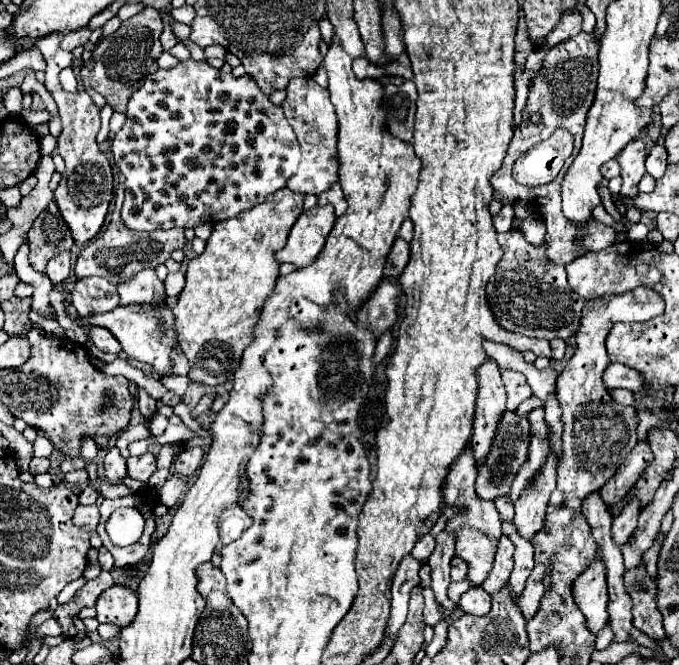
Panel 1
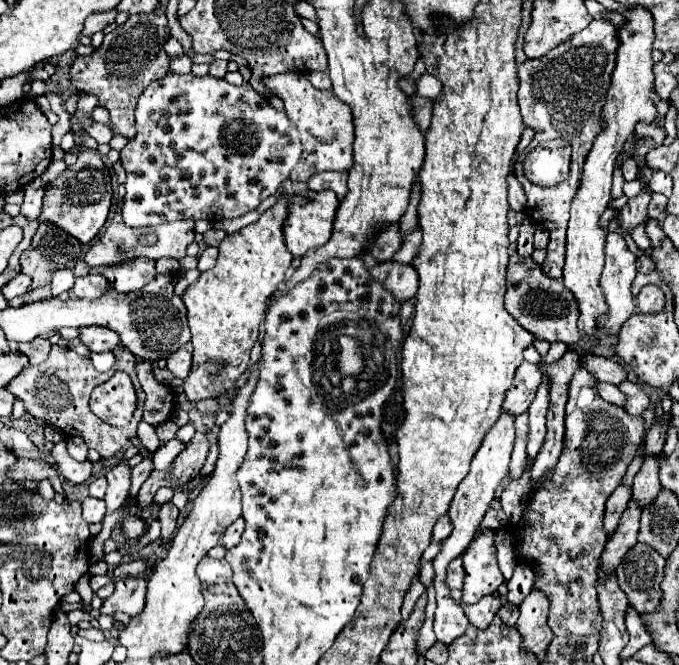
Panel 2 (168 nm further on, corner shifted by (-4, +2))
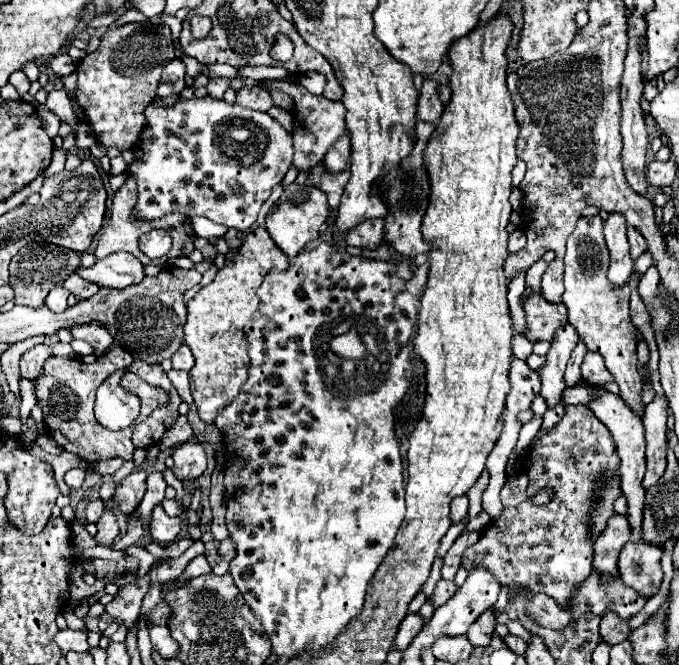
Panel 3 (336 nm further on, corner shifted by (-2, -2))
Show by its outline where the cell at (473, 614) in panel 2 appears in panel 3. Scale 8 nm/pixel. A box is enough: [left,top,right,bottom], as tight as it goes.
[468,610,496,646]

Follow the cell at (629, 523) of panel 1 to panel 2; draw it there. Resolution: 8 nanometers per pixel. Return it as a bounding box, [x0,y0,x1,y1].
[632,454,660,508]

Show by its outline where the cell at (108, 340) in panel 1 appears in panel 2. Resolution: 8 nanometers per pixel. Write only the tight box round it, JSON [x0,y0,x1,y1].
[80,326,120,352]

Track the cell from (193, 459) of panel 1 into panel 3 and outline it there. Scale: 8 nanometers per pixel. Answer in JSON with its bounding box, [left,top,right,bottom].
[172,442,206,482]

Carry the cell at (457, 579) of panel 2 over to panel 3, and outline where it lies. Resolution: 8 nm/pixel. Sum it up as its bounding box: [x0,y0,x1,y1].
[432,578,456,606]

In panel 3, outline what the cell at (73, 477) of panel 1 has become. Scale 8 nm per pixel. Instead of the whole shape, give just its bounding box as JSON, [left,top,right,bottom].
[64,468,86,490]

